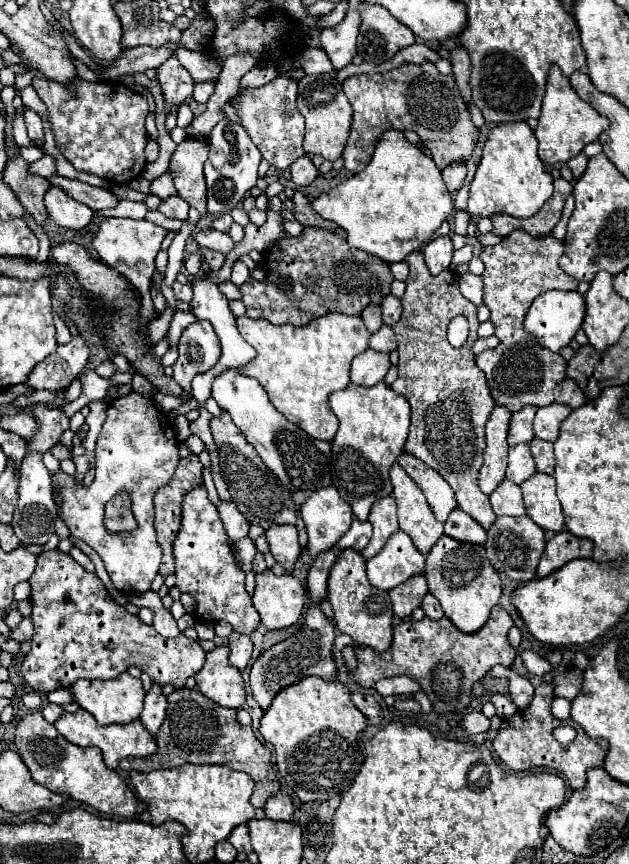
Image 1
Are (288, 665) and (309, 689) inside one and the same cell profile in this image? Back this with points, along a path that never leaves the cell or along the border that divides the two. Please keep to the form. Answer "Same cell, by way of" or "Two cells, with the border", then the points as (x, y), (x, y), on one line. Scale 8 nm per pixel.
Two cells, with the border (271, 706), (275, 697), (281, 691), (284, 691), (284, 688), (292, 687), (294, 684), (300, 683), (304, 678), (318, 677), (325, 681), (337, 679)

